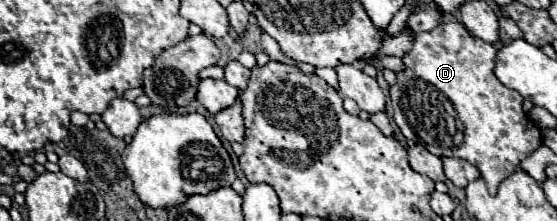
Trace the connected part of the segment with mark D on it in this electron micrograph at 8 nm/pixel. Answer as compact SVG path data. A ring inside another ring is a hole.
M443 22L431 32L409 30L409 34L413 36L413 46L403 56L405 70L395 72L397 82L389 88L399 130L407 140L425 146L431 154L455 156L471 162L479 168L491 194L495 194L499 182L509 174L517 172L517 164L541 146L541 130L531 126L529 118L521 108L523 96L503 86L493 74L495 46L483 42L481 38L473 38L461 22Z

